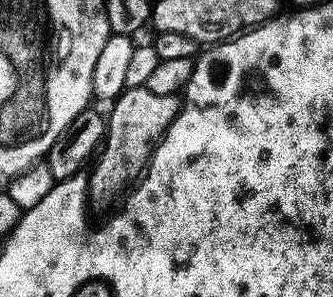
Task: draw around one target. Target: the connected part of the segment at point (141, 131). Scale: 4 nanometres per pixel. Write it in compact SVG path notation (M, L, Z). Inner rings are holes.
M128 87L109 111L109 122L105 127L105 142L90 168L87 179L87 197L92 208L107 211L115 202L128 194L129 188L146 172L148 164L160 146L161 140L179 116L179 95L153 93L148 87ZM135 179L135 180L134 180ZM133 182L131 185L130 183ZM128 186L128 187L127 187Z

